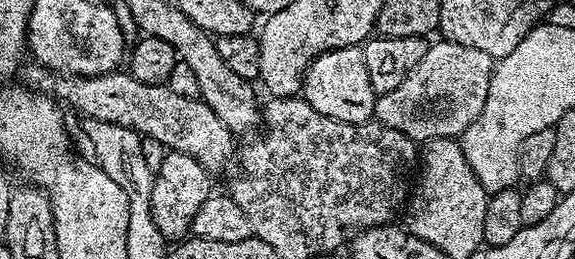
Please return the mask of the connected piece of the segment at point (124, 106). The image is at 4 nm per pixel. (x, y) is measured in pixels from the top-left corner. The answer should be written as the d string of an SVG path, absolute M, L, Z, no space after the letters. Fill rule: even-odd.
M39 63L31 64L24 69L23 84L38 93L47 93L49 97L63 103L69 110L71 110L70 108L77 109L81 118L89 117L106 123L114 123L134 130L141 137L158 139L158 143L162 143L165 150L181 153L182 155L190 155L194 159L198 159L198 163L202 163L202 167L207 169L209 174L212 175L222 172L231 161L233 164L234 145L232 149L232 140L234 140L234 134L232 130L226 127L226 123L222 123L222 119L218 119L218 115L214 115L214 111L210 111L210 107L207 103L201 101L199 96L187 98L181 95L174 95L167 85L138 83L138 79L134 79L131 73L127 71L103 73L97 77L70 77L53 73L52 70L44 68Z

